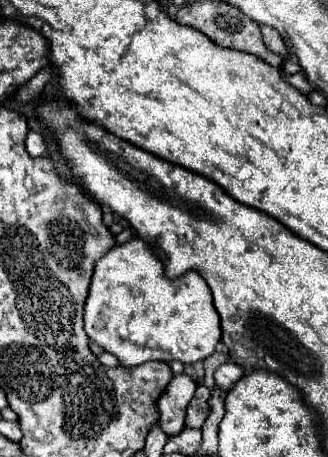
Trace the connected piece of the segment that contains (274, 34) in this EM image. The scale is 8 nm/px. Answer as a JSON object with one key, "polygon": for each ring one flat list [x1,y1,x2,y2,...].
{"polygon":[[260,25,260,31,264,35,264,43,266,43,268,49,272,49,274,53,280,53,284,57,288,55,288,49,286,49,286,45,284,45,284,41,282,41,282,37,280,37,280,33,276,29,266,27,266,25]]}

